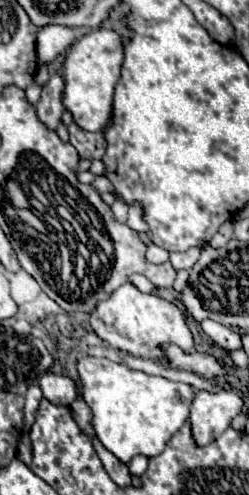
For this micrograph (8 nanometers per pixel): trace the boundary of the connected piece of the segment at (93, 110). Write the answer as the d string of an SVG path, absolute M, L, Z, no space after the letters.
M92 30L84 34L78 42L74 42L62 62L62 78L64 78L64 92L62 104L70 110L74 122L90 132L100 132L108 126L112 116L112 96L114 86L120 80L120 66L122 66L122 36L112 30Z

